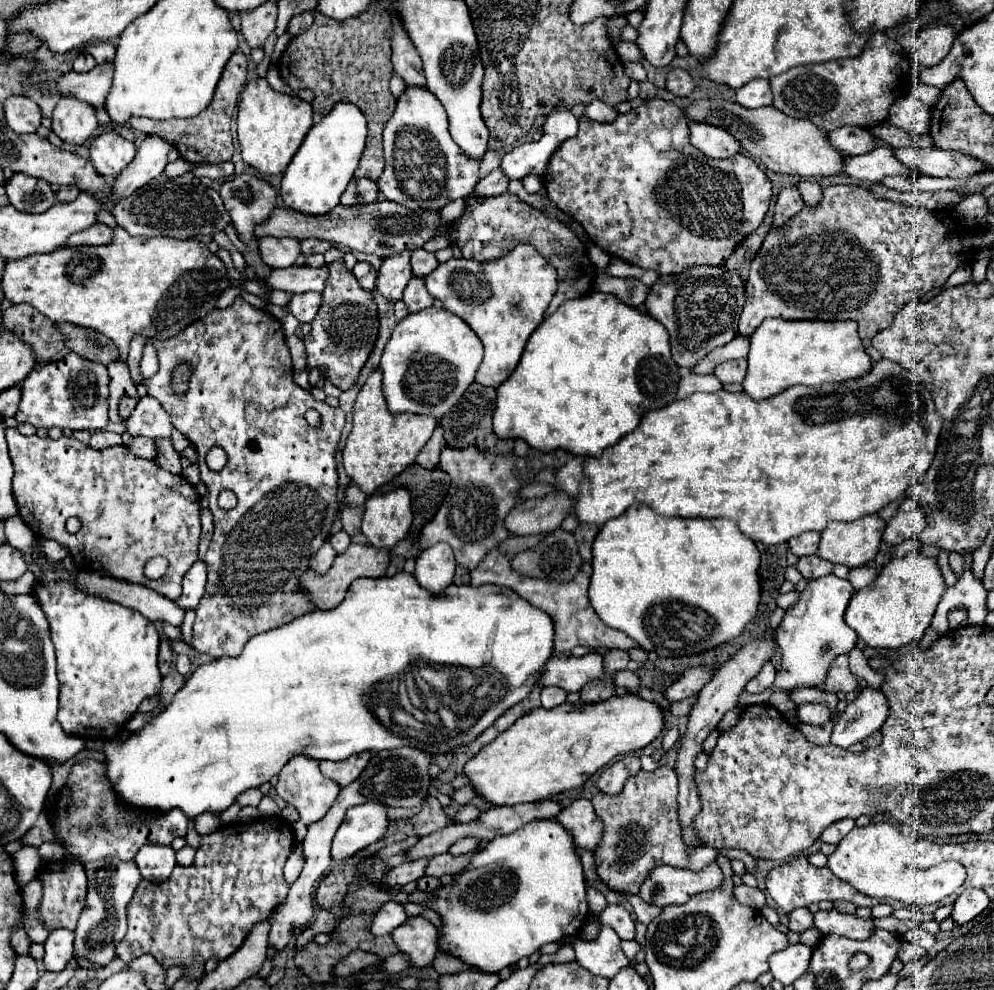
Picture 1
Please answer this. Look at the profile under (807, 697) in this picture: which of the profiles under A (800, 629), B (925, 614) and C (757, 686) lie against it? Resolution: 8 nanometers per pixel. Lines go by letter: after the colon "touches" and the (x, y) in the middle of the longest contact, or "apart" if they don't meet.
A: touches (804, 688)
B: apart
C: apart

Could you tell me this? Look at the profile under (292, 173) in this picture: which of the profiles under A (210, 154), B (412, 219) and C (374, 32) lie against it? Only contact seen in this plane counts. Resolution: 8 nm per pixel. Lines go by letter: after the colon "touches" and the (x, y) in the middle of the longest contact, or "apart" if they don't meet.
A: apart
B: touches (310, 213)
C: touches (366, 124)

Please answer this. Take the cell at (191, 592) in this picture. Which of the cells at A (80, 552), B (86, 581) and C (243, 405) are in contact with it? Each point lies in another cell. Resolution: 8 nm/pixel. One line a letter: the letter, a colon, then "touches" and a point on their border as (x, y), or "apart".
A: touches (183, 576)
B: touches (180, 606)
C: touches (205, 584)

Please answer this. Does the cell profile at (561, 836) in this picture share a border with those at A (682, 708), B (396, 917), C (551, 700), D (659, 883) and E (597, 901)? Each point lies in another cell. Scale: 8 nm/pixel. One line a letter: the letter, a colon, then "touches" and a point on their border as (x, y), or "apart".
A: apart
B: apart
C: apart
D: apart
E: touches (587, 901)

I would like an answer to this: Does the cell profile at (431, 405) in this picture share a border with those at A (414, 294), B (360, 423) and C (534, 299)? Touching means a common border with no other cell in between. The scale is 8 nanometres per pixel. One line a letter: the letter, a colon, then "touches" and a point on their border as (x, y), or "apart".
A: touches (421, 310)
B: touches (402, 413)
C: touches (474, 332)

